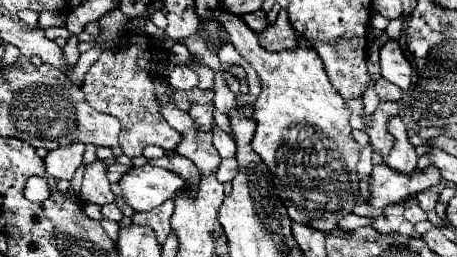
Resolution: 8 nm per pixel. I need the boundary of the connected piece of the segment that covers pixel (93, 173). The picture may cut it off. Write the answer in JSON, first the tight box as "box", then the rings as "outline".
{"box":[81,158,115,204],"outline":[[[99,158],[85,166],[85,176],[81,184],[81,200],[83,202],[93,202],[93,204],[109,204],[115,200],[109,180],[107,180],[107,164],[101,162]]]}

